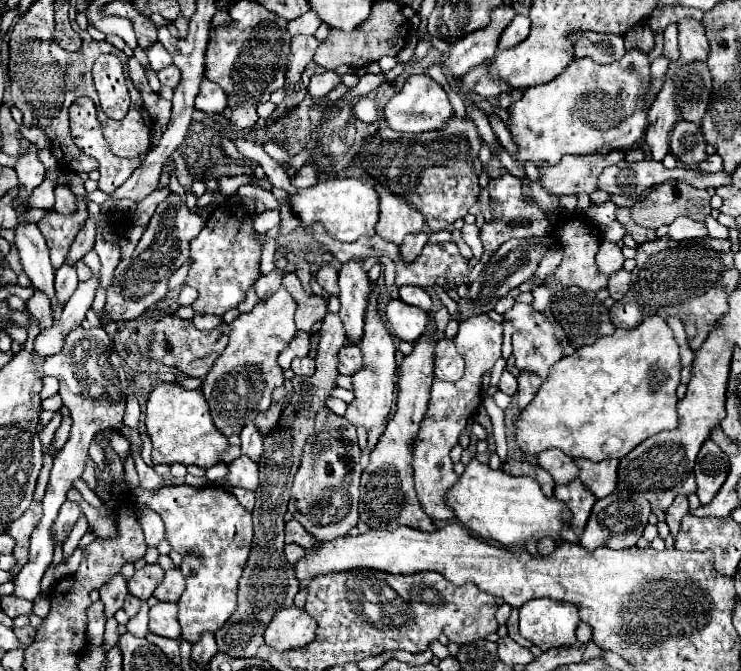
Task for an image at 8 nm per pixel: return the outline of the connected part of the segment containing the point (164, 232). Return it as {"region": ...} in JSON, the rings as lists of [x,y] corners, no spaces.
{"region":[[[171,193],[151,217],[147,231],[143,233],[139,245],[135,247],[135,253],[131,255],[131,261],[123,259],[115,267],[113,281],[105,289],[107,293],[105,313],[109,321],[137,319],[145,309],[161,301],[169,291],[167,289],[169,277],[189,259],[189,243],[193,237],[197,237],[197,233],[201,233],[203,227],[205,219],[193,215],[193,211],[181,201],[181,197],[177,193]]]}

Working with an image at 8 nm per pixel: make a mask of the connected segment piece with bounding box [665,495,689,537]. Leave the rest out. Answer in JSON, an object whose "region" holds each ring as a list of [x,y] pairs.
{"region":[[[679,495],[679,497],[675,499],[675,503],[665,511],[665,515],[667,515],[665,521],[667,521],[667,525],[669,525],[673,537],[679,533],[679,523],[681,523],[681,519],[683,519],[687,513],[689,513],[689,505],[687,505],[687,497],[685,497],[685,495]]]}

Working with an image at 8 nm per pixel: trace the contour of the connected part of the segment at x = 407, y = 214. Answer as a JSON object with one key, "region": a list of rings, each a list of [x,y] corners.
{"region":[[[377,181],[375,189],[379,195],[379,221],[375,225],[377,235],[393,241],[395,245],[401,245],[407,233],[423,231],[425,219],[417,209],[413,209],[407,201],[401,201],[401,197],[393,195],[385,185]]]}

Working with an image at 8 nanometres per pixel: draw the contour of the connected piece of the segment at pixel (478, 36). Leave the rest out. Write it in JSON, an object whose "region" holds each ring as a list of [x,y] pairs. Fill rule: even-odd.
{"region":[[[499,5],[485,29],[469,33],[451,47],[447,59],[443,61],[443,69],[453,71],[455,77],[463,77],[471,67],[491,59],[497,53],[497,41],[503,29],[511,23],[513,17],[515,9],[511,5]]]}

